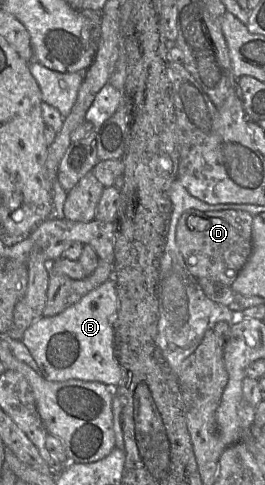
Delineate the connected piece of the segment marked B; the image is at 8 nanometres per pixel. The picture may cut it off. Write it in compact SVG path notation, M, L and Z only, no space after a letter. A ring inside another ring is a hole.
M109 279L62 313L39 318L25 331L21 341L37 363L40 375L48 381L78 379L117 386L122 377L114 354L113 323L117 310L116 283Z

